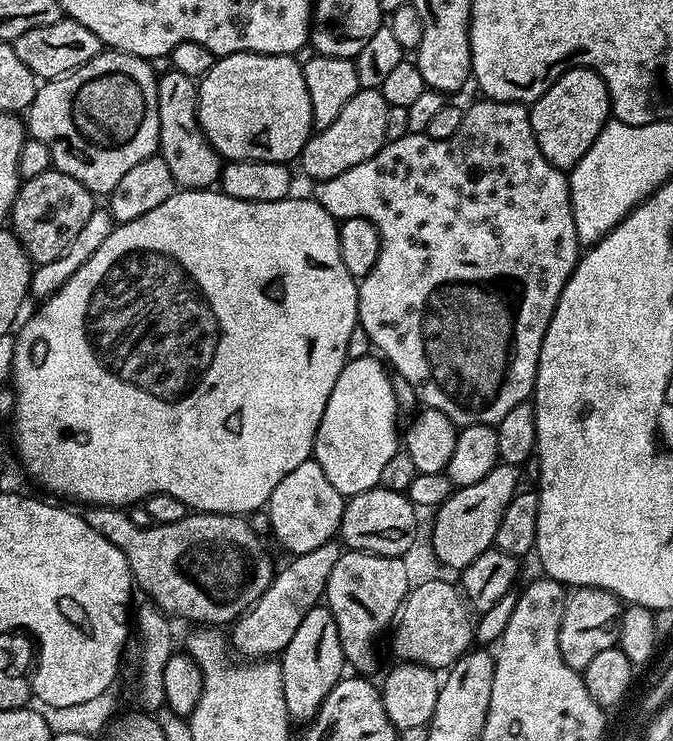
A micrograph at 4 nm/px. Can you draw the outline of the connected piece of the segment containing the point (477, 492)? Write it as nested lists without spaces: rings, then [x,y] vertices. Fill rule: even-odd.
[[[499,463],[482,478],[482,482],[474,482],[474,486],[456,488],[435,509],[432,520],[432,552],[440,564],[448,568],[463,570],[478,558],[485,550],[493,547],[498,534],[498,526],[502,522],[502,514],[506,514],[506,506],[516,493],[521,491],[520,484],[521,469],[514,464]]]

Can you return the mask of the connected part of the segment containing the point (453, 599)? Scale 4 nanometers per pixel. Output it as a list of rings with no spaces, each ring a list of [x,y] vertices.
[[[424,580],[409,591],[391,633],[392,652],[397,661],[447,670],[473,647],[474,620],[468,617],[469,605],[457,585],[452,584],[444,580]]]

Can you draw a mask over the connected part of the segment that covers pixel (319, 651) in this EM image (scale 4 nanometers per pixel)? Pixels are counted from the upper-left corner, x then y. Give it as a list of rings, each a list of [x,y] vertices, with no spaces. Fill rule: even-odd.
[[[317,606],[302,618],[294,638],[279,657],[282,670],[282,690],[286,690],[286,710],[293,721],[310,722],[318,714],[326,694],[334,690],[336,683],[346,672],[342,642],[338,638],[338,626],[334,614],[327,606]]]

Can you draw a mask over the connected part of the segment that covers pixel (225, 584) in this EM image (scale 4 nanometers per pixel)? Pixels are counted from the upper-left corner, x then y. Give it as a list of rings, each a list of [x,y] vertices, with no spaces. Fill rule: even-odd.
[[[94,504],[85,507],[82,512],[85,522],[90,526],[94,526],[94,530],[98,530],[98,534],[102,534],[102,538],[106,538],[114,546],[118,546],[118,550],[122,550],[122,554],[126,558],[126,562],[132,571],[132,579],[135,587],[145,592],[144,596],[152,601],[169,617],[177,620],[193,620],[196,626],[228,626],[240,619],[254,602],[258,602],[258,598],[262,598],[262,594],[270,586],[274,575],[274,567],[272,568],[272,560],[268,557],[268,552],[264,549],[264,544],[260,541],[260,536],[247,524],[244,516],[227,516],[226,514],[218,514],[217,512],[196,512],[189,514],[186,518],[182,518],[182,522],[170,522],[169,524],[154,524],[150,528],[142,526],[134,526],[134,523],[128,517],[124,508],[114,508],[110,504]]]

